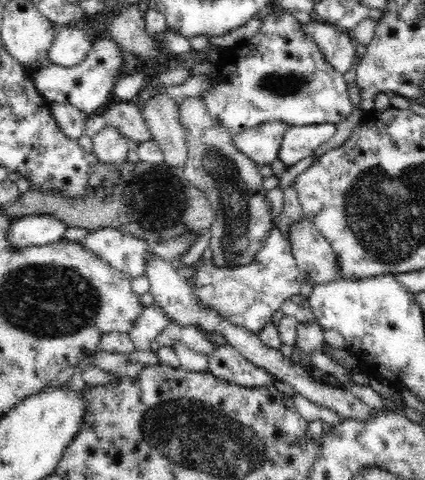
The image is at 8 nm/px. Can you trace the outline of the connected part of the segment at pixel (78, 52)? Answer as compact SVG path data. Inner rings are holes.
M90 25L59 29L48 48L48 57L57 66L78 65L92 47L95 30Z

